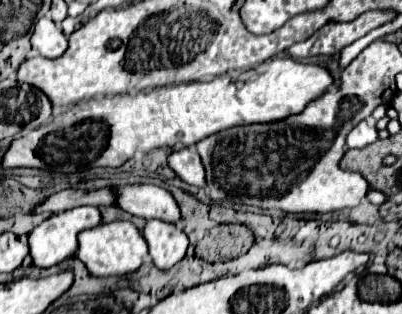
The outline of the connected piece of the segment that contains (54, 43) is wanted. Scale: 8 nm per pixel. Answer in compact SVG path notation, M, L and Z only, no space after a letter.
M47 16L35 24L31 46L45 58L57 58L67 50L67 38L61 28Z

